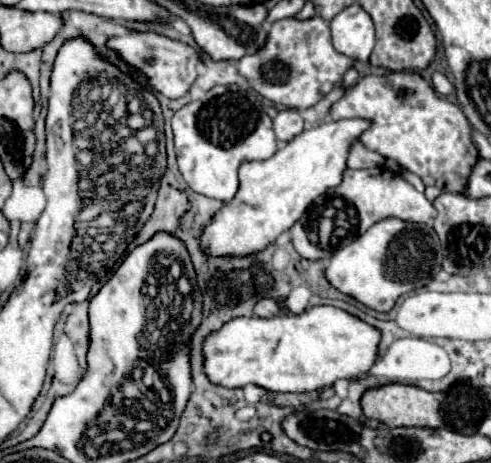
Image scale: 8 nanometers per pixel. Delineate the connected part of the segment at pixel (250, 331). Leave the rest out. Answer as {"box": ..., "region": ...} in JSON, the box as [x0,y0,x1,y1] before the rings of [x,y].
{"box":[205,306,381,392],"region":[[[313,306],[303,314],[275,318],[241,316],[205,338],[205,374],[213,384],[227,388],[257,384],[271,392],[323,390],[339,378],[357,380],[369,374],[379,342],[381,332],[375,326],[335,306]]]}

